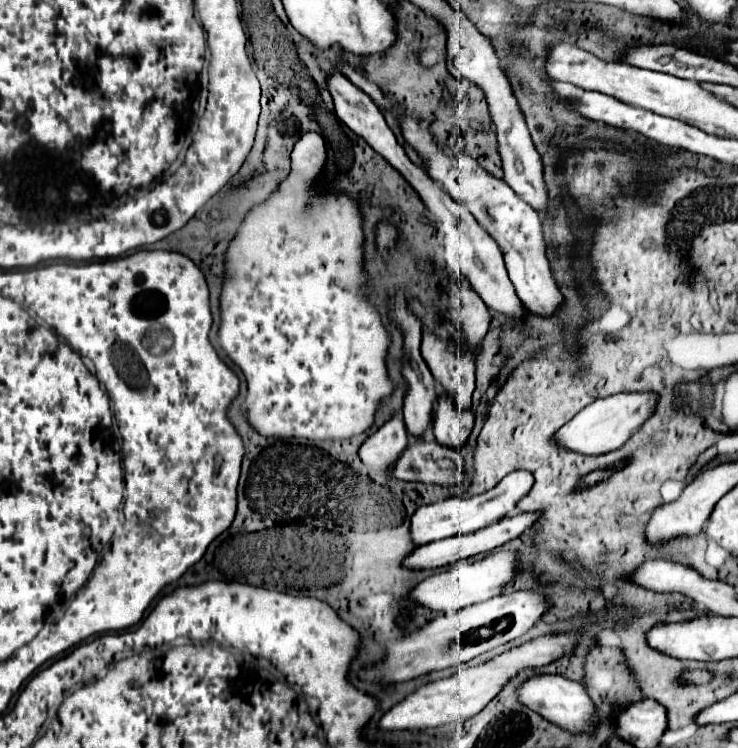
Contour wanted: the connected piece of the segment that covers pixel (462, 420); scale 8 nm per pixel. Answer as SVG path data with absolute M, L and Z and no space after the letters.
M441 391L433 411L433 429L435 439L441 445L459 449L473 429L473 411L455 409L455 401L451 401L451 395L447 391Z

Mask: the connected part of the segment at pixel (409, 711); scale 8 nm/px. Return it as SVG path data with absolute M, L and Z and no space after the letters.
M565 633L565 635L547 635L547 637L537 637L529 643L523 643L521 647L515 647L485 665L471 667L457 671L449 679L433 681L411 695L407 695L403 701L399 701L395 707L391 707L381 719L379 719L379 729L381 731L423 731L423 729L433 729L441 725L451 725L455 721L465 721L479 713L499 691L501 687L515 677L523 669L531 667L543 667L555 659L559 659L565 651L571 651L575 645L575 635Z

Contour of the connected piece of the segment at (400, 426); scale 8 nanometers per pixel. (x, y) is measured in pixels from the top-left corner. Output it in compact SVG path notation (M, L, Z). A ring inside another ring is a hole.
M393 415L375 433L371 433L359 449L359 457L365 465L377 471L389 471L393 461L407 447L407 427L401 415Z

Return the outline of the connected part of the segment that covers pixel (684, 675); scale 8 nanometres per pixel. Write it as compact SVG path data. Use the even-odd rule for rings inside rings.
M695 667L695 669L685 669L685 671L681 671L681 675L679 675L679 683L681 685L707 685L709 681L713 681L715 679L715 673L709 669L709 667L703 667L703 669L699 669L699 667Z

